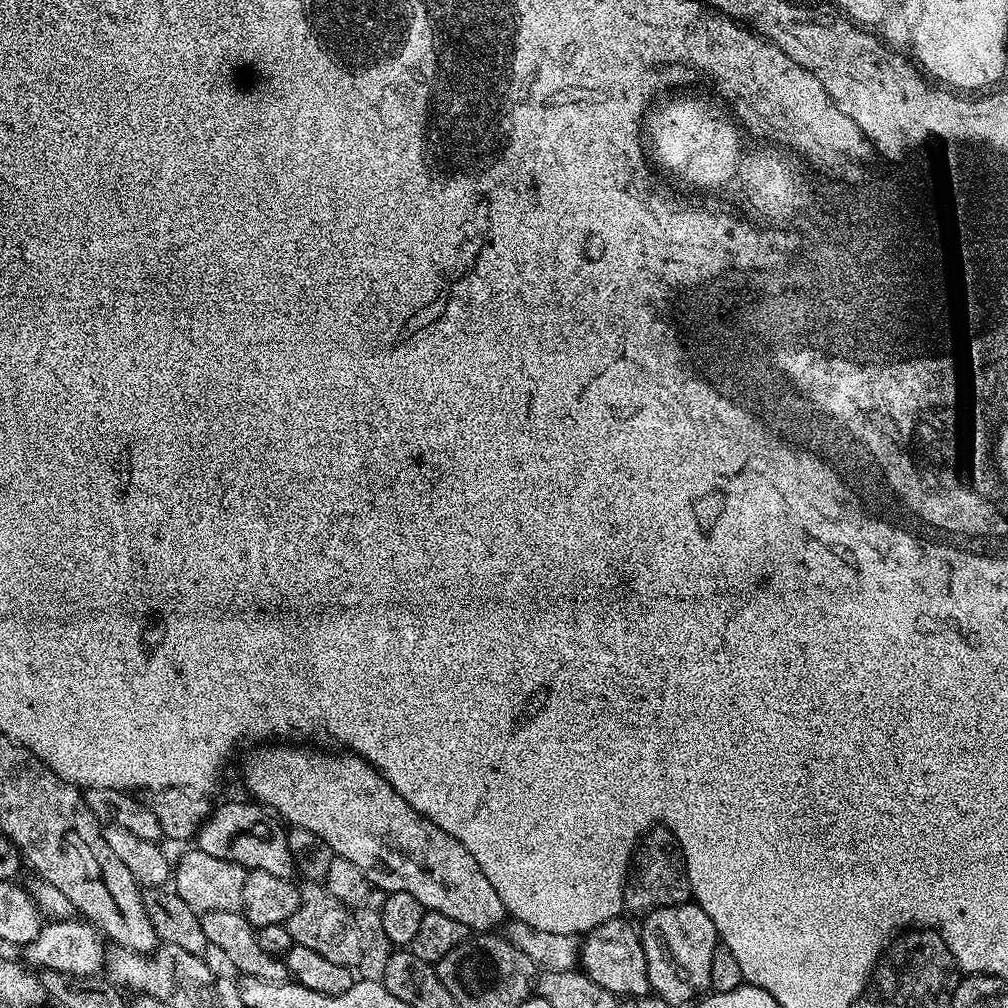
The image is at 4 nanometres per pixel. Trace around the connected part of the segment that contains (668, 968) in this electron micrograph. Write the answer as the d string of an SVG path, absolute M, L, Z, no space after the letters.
M689 902L659 908L647 913L643 920L644 925L641 923L638 931L642 950L646 954L651 991L661 998L695 997L697 994L707 993L710 988L710 958L714 958L718 937L714 922L699 904Z

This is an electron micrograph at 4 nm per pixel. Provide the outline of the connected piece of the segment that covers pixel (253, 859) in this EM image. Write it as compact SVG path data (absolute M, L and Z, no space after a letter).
M236 800L233 804L224 804L220 809L209 811L208 819L204 821L200 826L199 832L196 833L194 840L197 844L199 851L205 852L206 854L211 854L213 858L222 858L223 860L229 860L235 864L240 864L245 870L266 870L266 874L278 874L278 878L286 878L287 880L292 880L293 877L297 875L296 864L292 860L292 855L290 854L290 846L288 845L288 834L285 825L281 823L279 819L269 809L261 806L256 802L247 802L248 804L243 804L242 801Z

